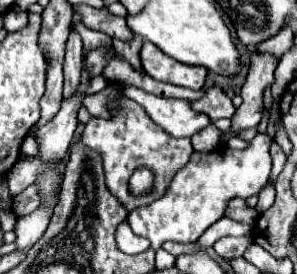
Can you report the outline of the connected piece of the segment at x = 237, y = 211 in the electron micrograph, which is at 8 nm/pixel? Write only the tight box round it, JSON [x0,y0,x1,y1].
[225,198,259,226]

